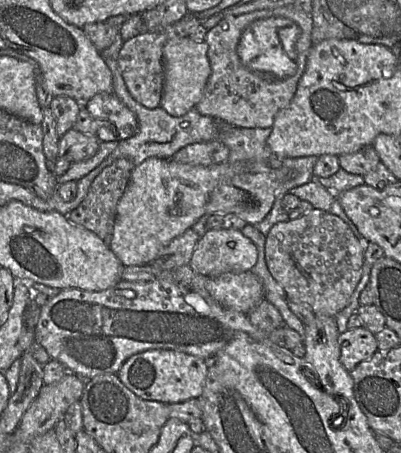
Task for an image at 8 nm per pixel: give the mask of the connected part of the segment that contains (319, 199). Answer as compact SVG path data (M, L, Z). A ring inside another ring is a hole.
M310 181L309 183L291 189L289 193L298 197L301 201L311 203L314 209L321 209L341 218L360 242L362 236L341 207L337 200L337 195L327 191L319 182Z

